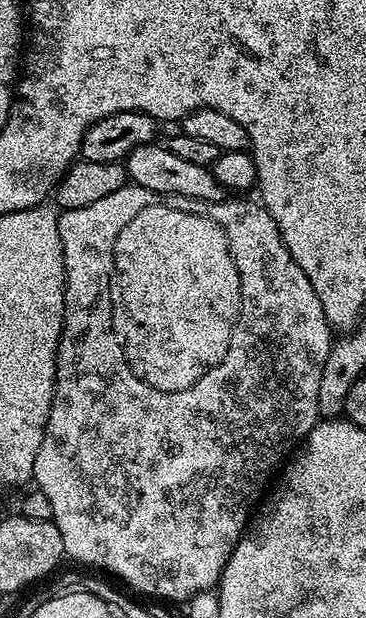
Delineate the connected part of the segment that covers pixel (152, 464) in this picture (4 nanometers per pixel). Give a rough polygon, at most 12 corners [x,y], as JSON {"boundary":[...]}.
{"boundary":[[125,185],[59,212],[32,479],[64,554],[187,601],[321,418],[334,332],[262,205],[222,217],[228,352],[190,389],[108,321]]}

